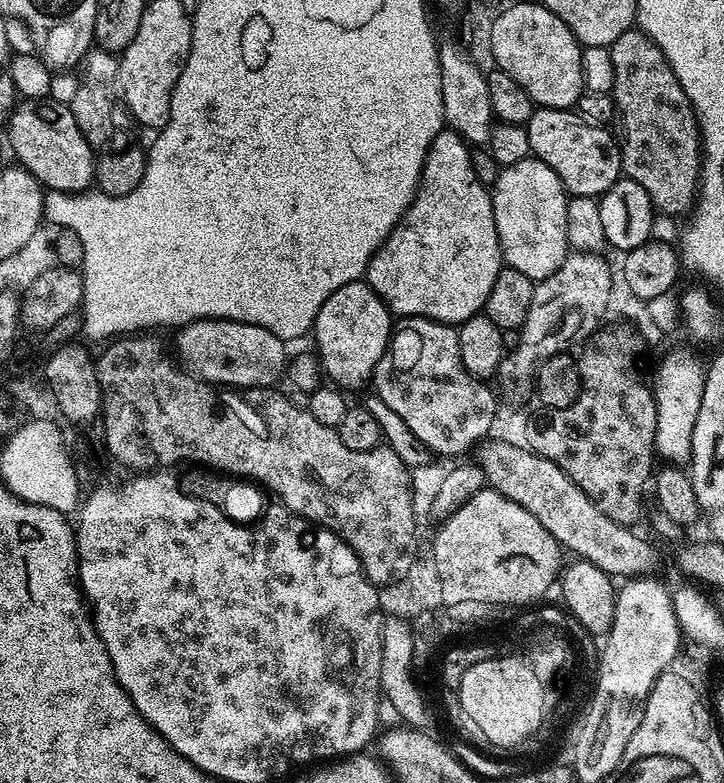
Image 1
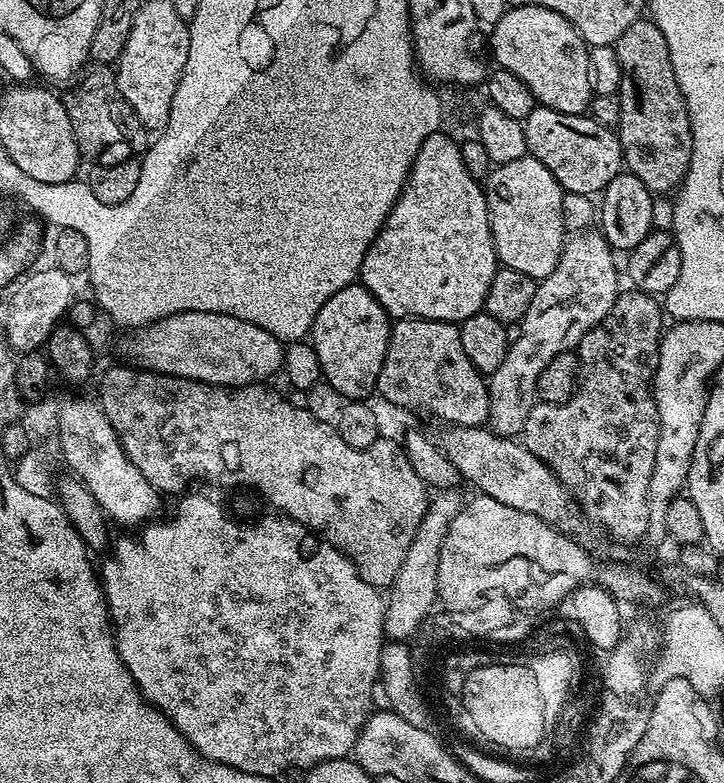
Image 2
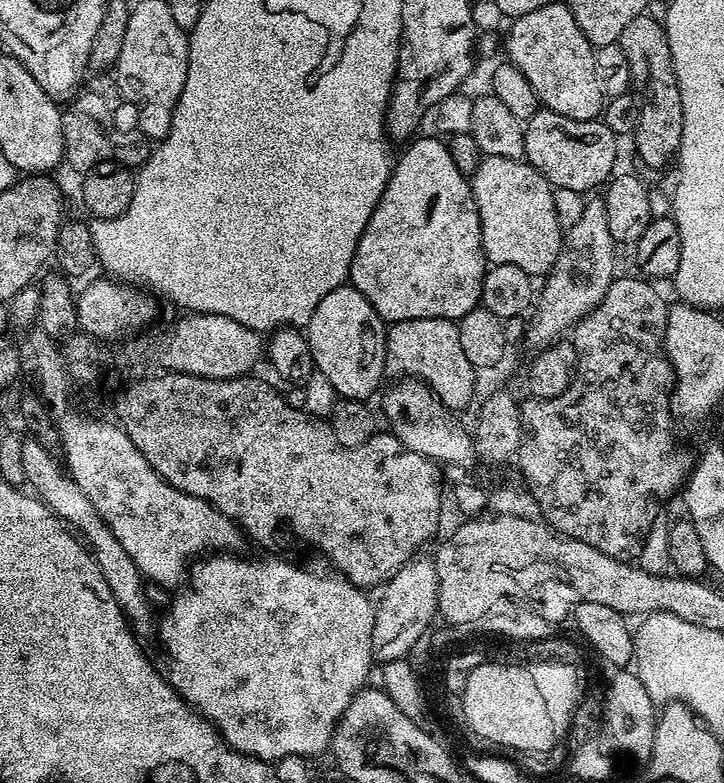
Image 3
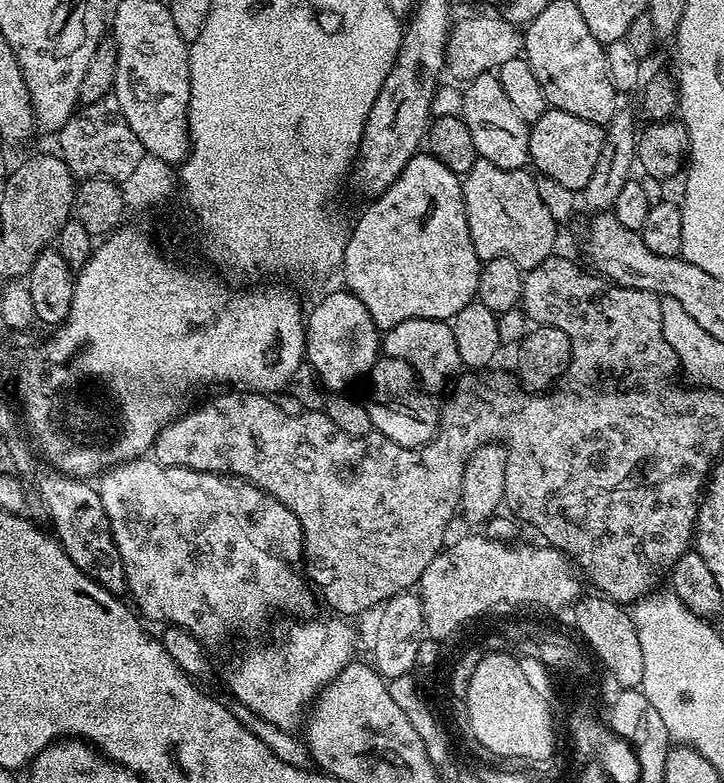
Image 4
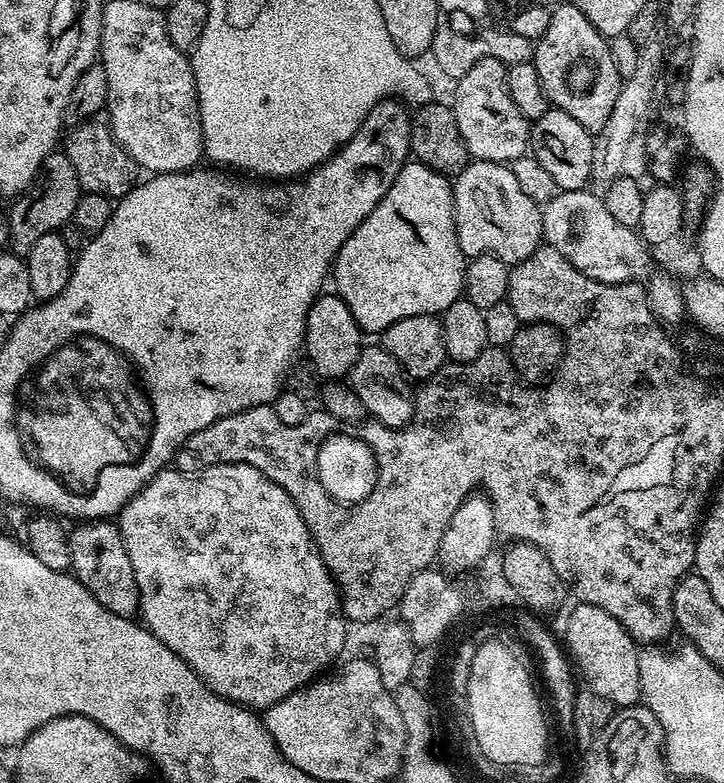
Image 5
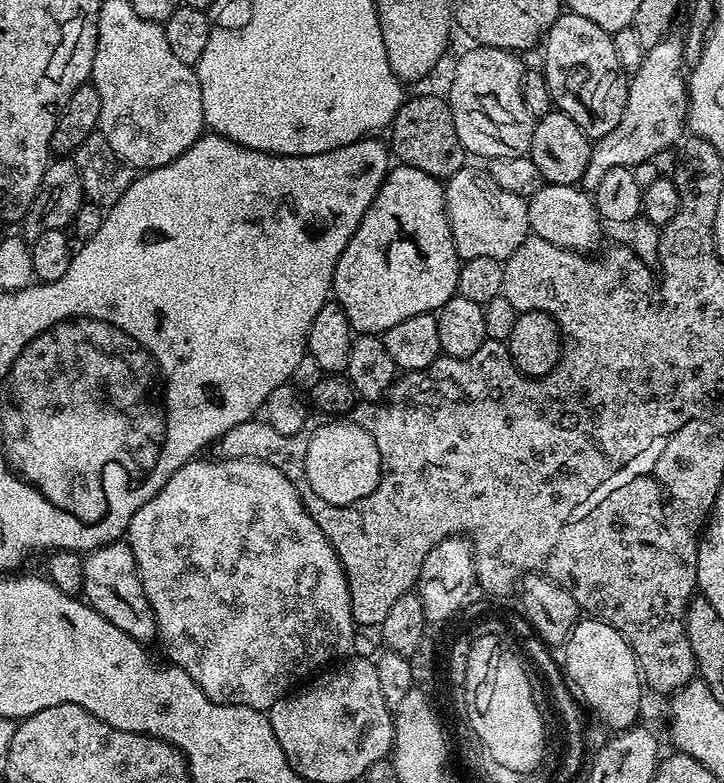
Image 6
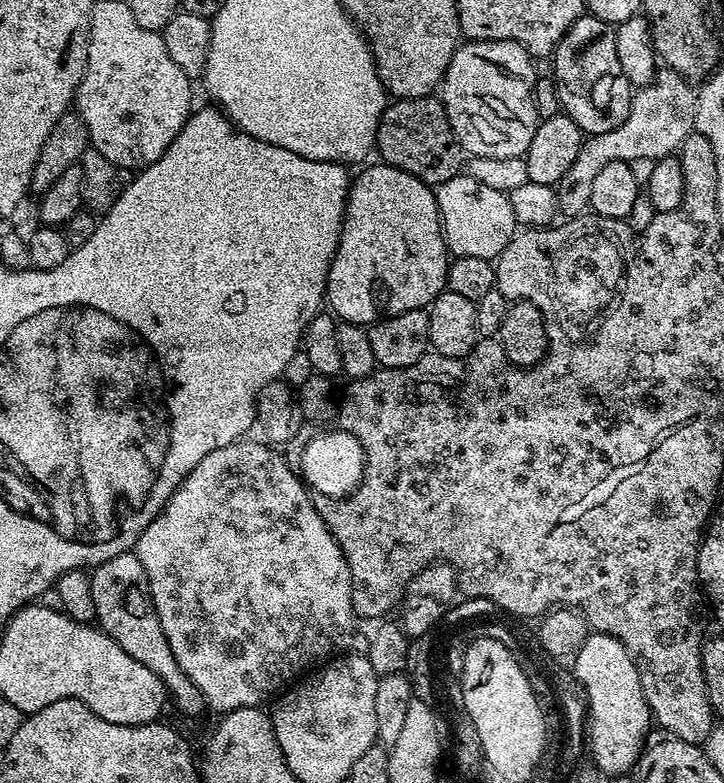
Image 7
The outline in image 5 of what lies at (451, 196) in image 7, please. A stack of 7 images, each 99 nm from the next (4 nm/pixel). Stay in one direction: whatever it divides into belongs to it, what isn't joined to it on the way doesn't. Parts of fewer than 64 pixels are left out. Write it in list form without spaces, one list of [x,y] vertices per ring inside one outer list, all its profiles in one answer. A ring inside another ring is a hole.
[[[473,159],[454,177],[451,186],[458,246],[462,246],[465,257],[493,256],[509,266],[515,266],[530,258],[530,254],[541,247],[544,238],[541,205],[526,195],[522,186],[518,186],[518,178],[514,178],[507,163],[495,164],[492,160]]]

